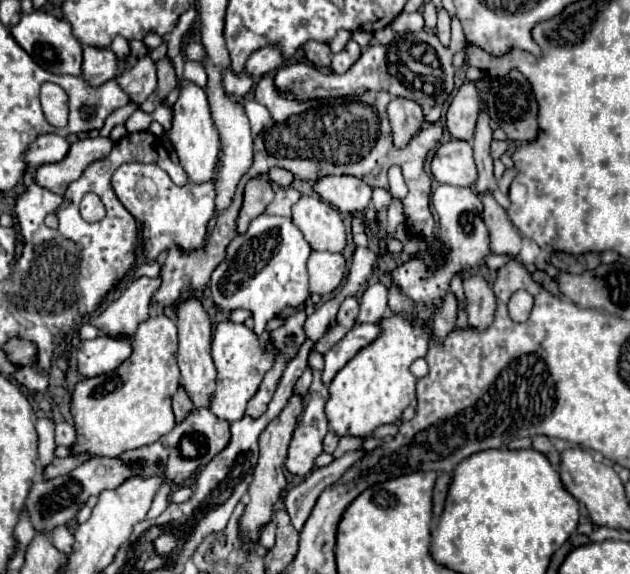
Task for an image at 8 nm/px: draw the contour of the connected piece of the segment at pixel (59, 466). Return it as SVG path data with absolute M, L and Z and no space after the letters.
M85 453L85 455L81 455L81 457L67 457L67 459L53 459L53 463L45 469L45 477L49 477L49 479L53 479L53 477L61 477L61 475L65 475L65 473L71 473L77 465L81 465L81 463L85 463L85 461L89 461L91 459L91 455L89 453Z

